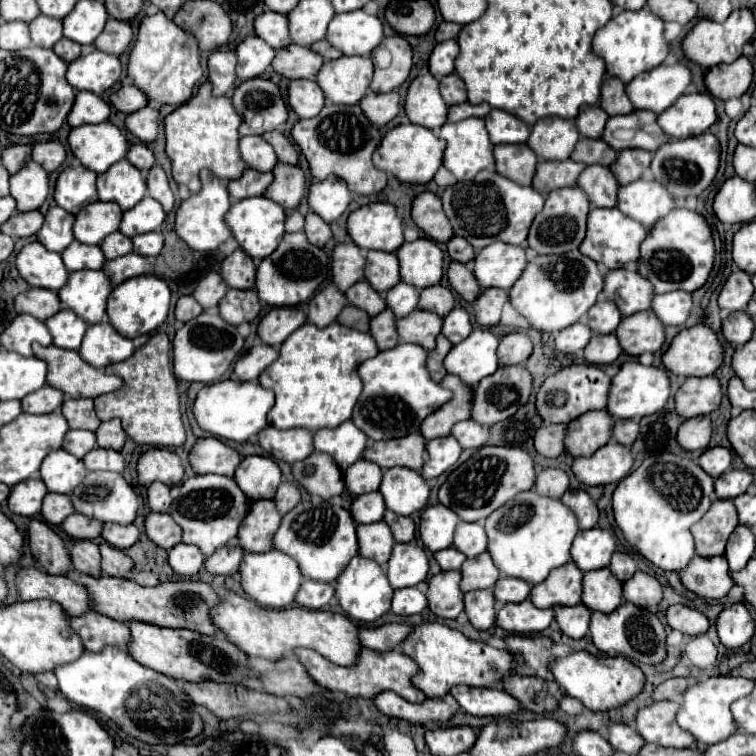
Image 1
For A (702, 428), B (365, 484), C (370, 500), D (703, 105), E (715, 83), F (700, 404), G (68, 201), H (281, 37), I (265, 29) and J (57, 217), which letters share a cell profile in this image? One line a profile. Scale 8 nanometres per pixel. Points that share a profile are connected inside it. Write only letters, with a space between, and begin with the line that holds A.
A
B
C
D
E
F
G
H I
J

